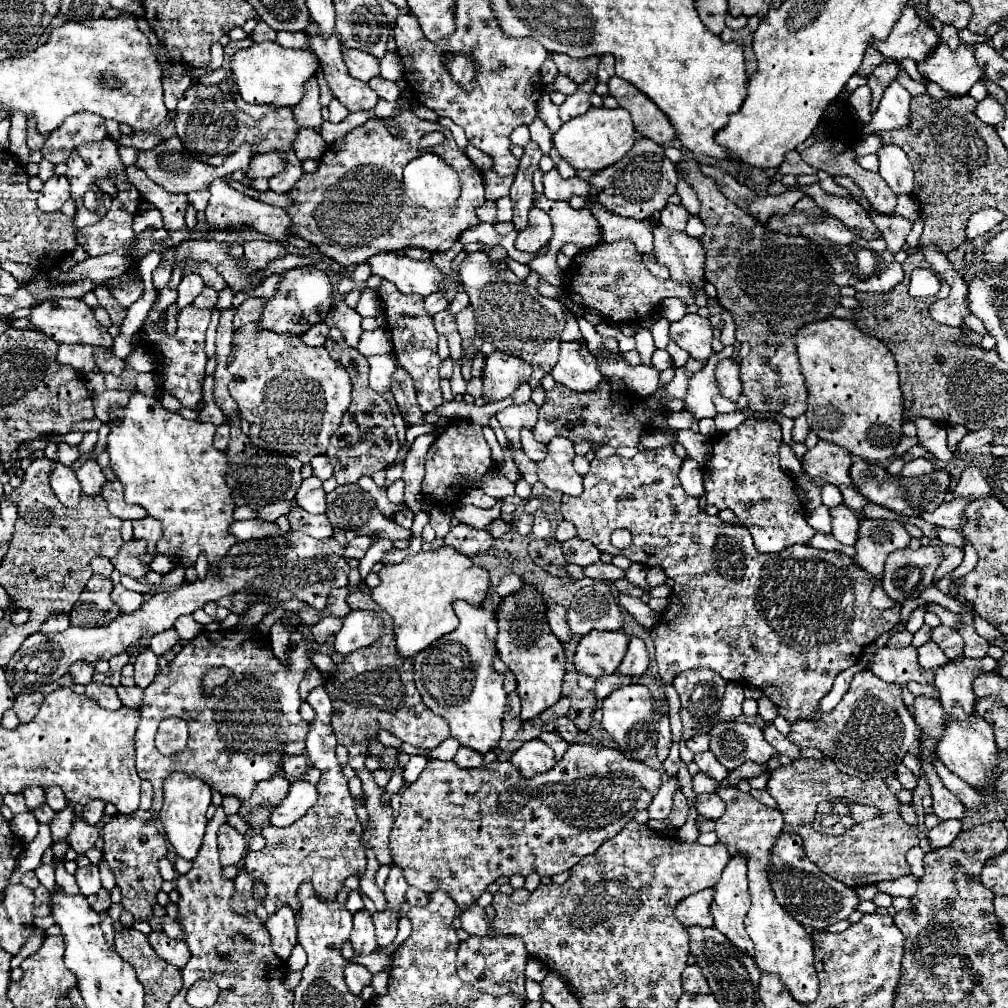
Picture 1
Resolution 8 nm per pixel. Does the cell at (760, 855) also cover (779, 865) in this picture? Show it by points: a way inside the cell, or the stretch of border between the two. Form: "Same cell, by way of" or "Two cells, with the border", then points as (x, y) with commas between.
Two cells, with the border (783, 833), (772, 848), (773, 856), (771, 857), (769, 867), (770, 884), (780, 906), (786, 912), (792, 914), (802, 926), (810, 930)

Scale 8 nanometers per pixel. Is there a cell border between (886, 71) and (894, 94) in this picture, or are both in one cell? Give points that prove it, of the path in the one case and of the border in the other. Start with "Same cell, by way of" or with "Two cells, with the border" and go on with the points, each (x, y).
Two cells, with the border (873, 111), (876, 111), (876, 108), (879, 106), (882, 94), (884, 93), (886, 86), (888, 86), (890, 82), (893, 82), (896, 79)

